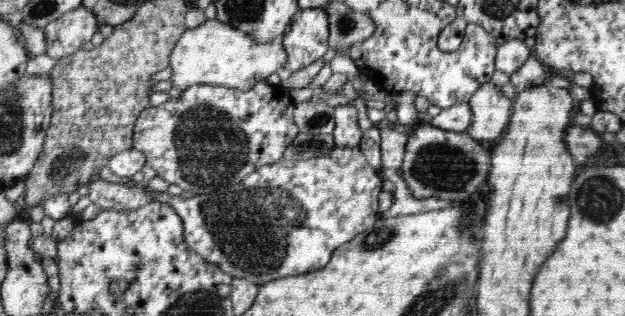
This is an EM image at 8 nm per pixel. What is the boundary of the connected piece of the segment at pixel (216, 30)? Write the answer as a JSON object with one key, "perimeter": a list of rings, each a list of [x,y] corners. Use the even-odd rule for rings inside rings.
{"perimeter":[[[216,18],[207,19],[204,24],[189,28],[181,34],[169,55],[172,70],[170,79],[172,86],[179,90],[198,84],[251,90],[262,78],[275,74],[286,60],[283,37],[273,43],[257,43],[233,26],[227,26]]]}

